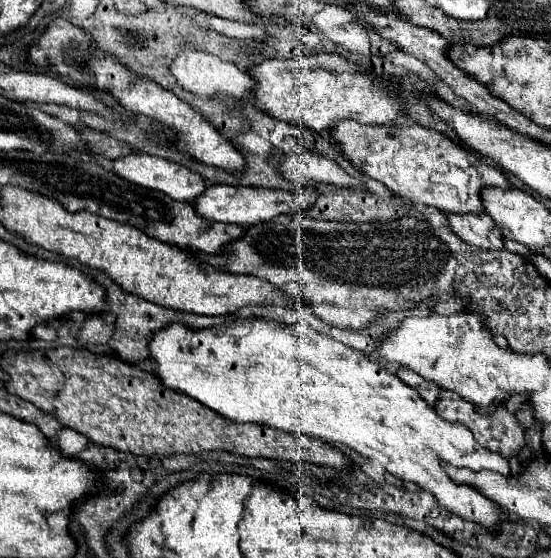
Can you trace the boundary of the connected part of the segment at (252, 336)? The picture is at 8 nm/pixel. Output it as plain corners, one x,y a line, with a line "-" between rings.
250,317
230,325
218,325
214,329
186,329
186,325
174,323
154,333
154,337
148,341
148,351
154,375
166,389
182,393
230,421
264,423
274,429
300,433
330,443
342,443
354,449
358,455
382,463
382,467
394,477
416,483
424,491
430,491
438,499
440,507
446,507
464,519
492,527
502,517
502,509
476,489
452,483
440,467
440,459
454,467
468,467
472,471
490,469
502,475
510,475
508,461
492,451
478,451
478,443
464,425
454,425
440,419
410,385
386,371
376,359
342,345
332,337
312,331
306,321
282,325
278,321

